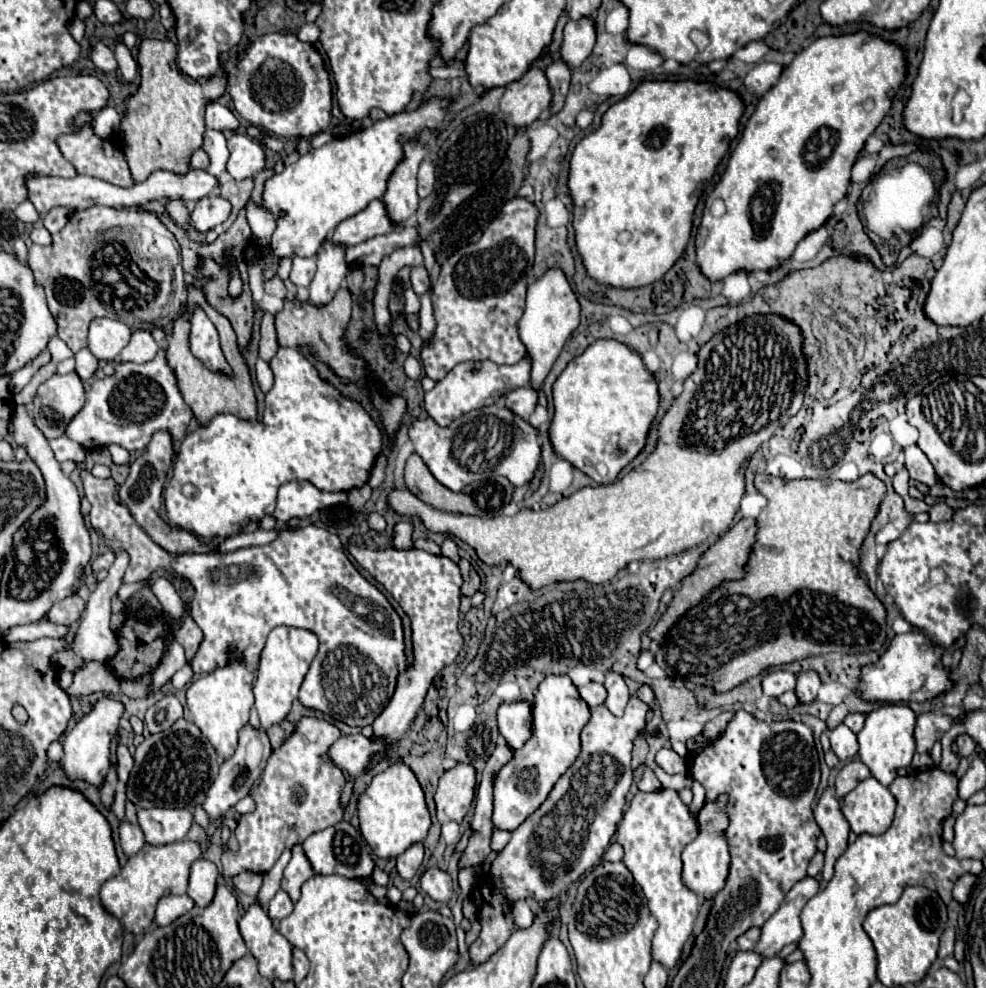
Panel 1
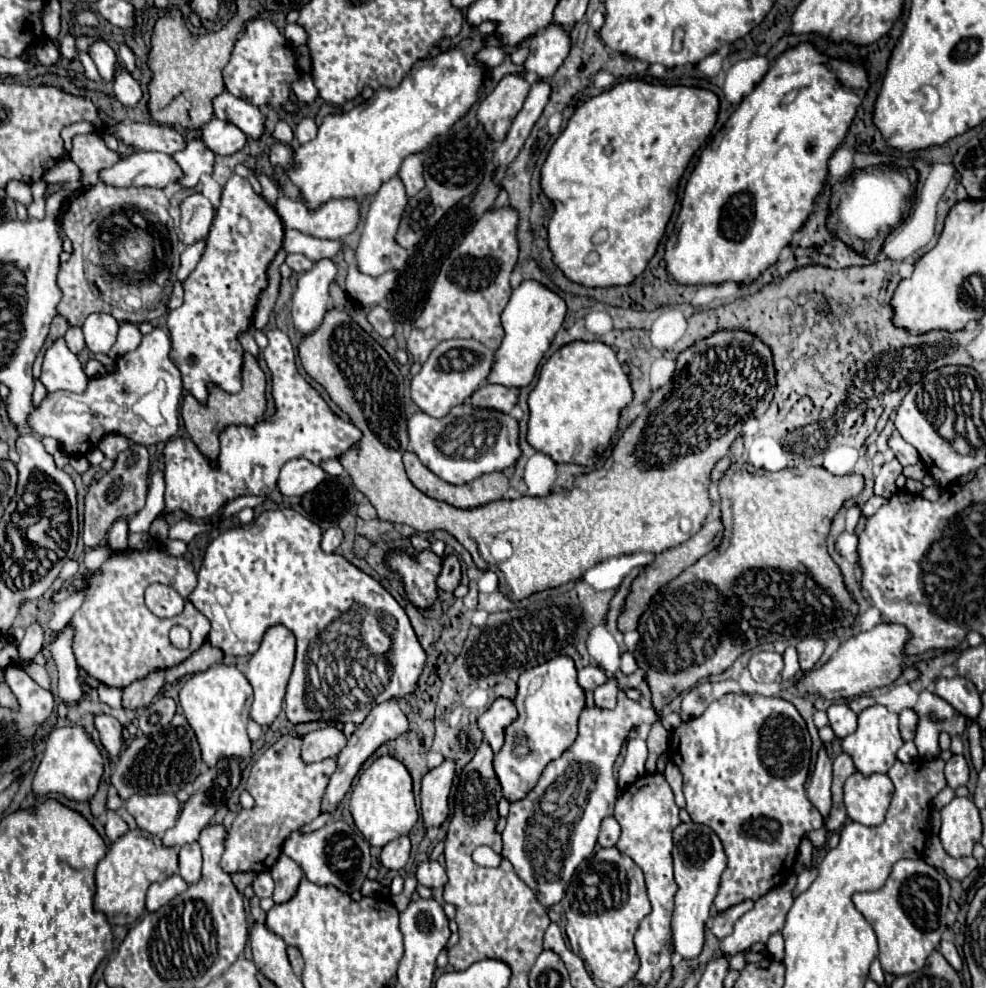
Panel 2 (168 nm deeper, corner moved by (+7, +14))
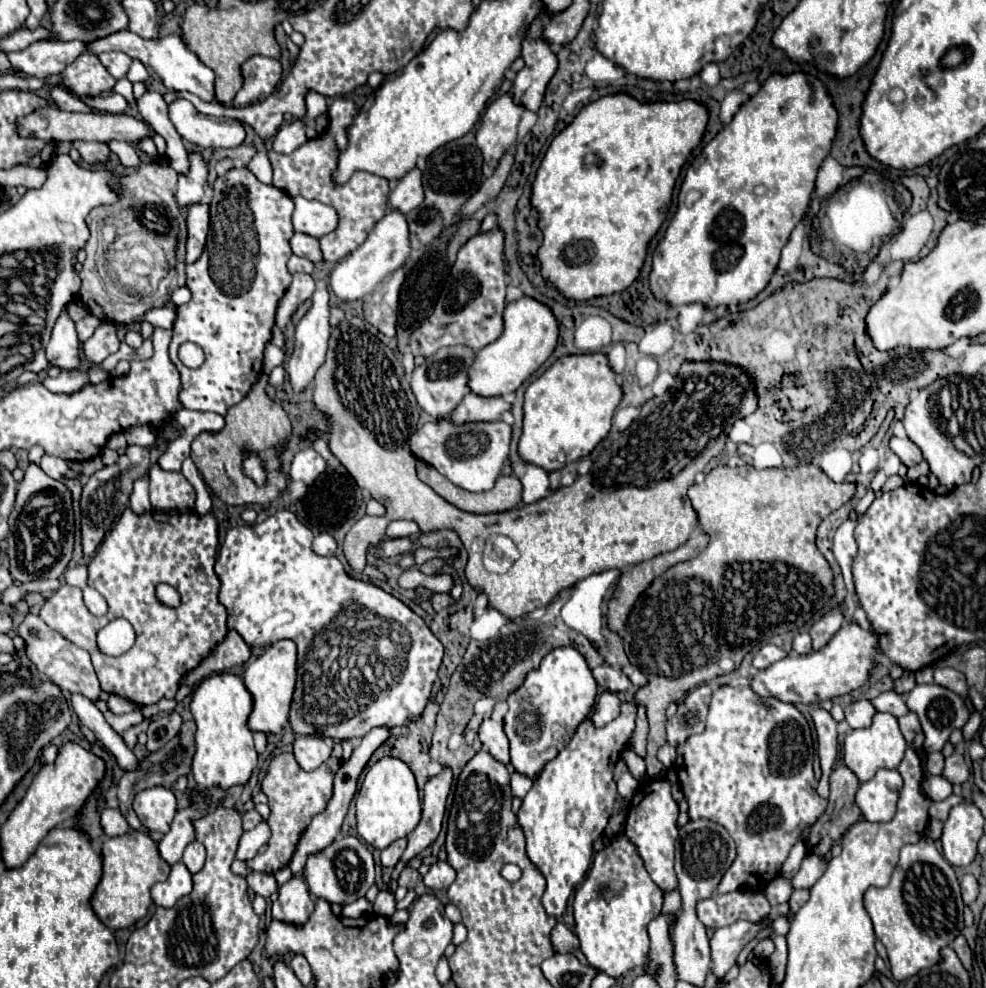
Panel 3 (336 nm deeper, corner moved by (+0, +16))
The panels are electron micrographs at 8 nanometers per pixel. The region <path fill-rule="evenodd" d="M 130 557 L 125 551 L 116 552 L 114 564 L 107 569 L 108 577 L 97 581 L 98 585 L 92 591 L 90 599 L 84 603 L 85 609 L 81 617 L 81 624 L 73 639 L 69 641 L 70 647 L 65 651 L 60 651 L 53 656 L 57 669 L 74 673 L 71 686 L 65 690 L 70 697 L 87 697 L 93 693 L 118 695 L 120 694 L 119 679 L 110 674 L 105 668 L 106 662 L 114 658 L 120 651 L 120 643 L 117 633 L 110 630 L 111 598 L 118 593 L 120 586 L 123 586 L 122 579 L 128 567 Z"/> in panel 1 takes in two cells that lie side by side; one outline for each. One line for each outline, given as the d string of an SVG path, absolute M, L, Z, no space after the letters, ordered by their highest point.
M125 551L116 552L116 559L114 564L107 569L108 577L97 581L98 585L92 591L90 599L84 603L85 609L81 617L81 624L78 631L75 633L73 639L69 641L70 647L65 651L60 651L53 656L52 660L55 661L57 669L75 673L79 668L86 665L91 661L107 662L109 659L114 658L116 653L120 651L120 643L117 633L110 630L110 613L111 613L111 598L114 594L118 593L120 586L123 586L122 579L128 567L130 557Z
M91 661L73 675L74 681L65 690L70 697L87 697L93 693L120 694L119 679L105 668L106 662Z

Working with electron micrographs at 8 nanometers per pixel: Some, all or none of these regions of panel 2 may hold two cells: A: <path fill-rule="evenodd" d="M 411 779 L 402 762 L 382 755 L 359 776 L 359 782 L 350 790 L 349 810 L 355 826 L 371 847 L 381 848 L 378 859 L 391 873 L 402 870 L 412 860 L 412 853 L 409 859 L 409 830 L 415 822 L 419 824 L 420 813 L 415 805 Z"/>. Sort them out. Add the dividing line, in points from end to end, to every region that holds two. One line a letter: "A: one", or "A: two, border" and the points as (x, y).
A: two, border (408, 835), (404, 834), (391, 839), (381, 849)

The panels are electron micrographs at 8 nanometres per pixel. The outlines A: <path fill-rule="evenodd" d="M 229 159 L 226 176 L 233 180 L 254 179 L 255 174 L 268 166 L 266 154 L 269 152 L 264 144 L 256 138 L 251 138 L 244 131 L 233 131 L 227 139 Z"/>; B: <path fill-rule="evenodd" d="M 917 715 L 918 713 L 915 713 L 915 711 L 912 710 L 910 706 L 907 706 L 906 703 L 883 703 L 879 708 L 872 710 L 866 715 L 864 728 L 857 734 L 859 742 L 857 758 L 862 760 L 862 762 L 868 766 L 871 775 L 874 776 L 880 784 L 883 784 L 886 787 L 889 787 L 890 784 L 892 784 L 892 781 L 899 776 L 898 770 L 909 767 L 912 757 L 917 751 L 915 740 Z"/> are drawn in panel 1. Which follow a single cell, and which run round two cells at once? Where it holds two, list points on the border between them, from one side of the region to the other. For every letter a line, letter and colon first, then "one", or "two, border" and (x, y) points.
A: one
B: one

